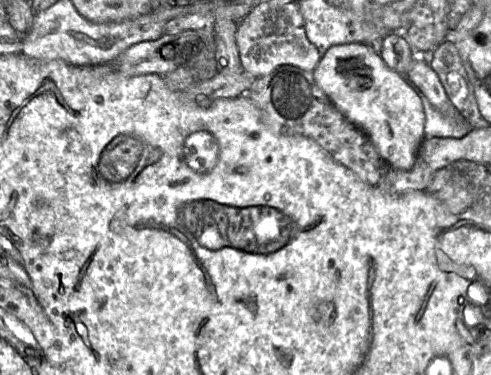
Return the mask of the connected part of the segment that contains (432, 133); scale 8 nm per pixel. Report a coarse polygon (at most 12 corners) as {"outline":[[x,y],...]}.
{"outline":[[414,84],[425,114],[426,138],[459,139],[474,129],[451,123]]}

